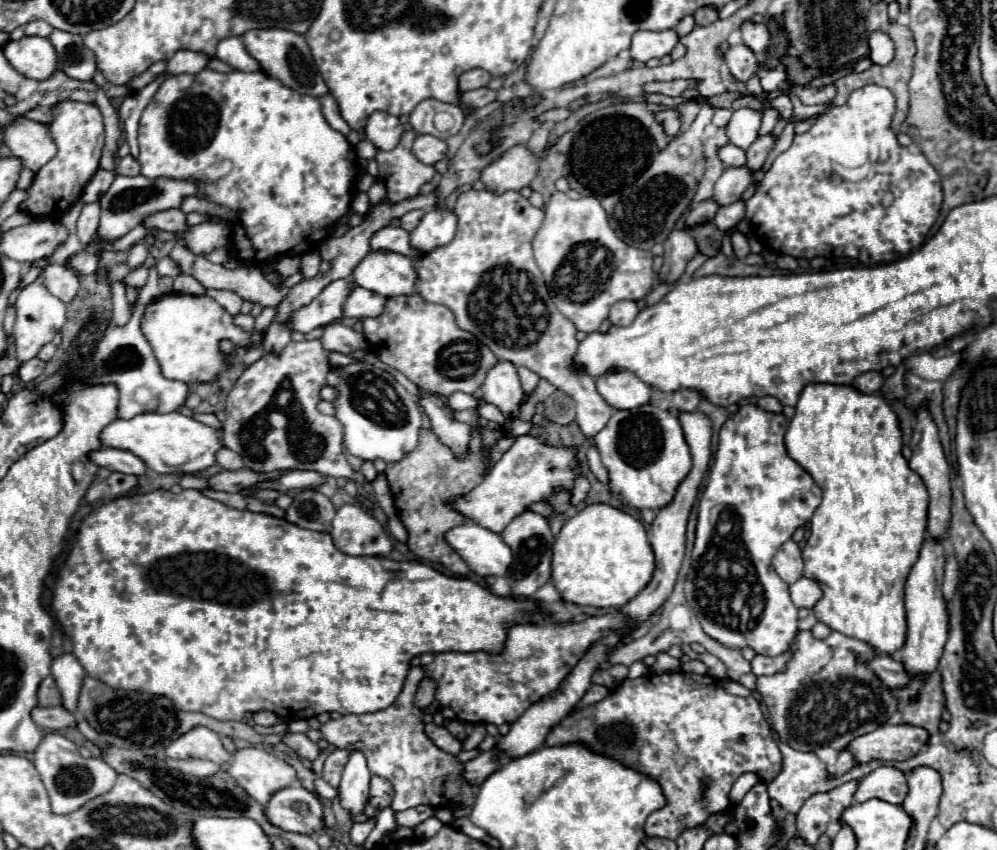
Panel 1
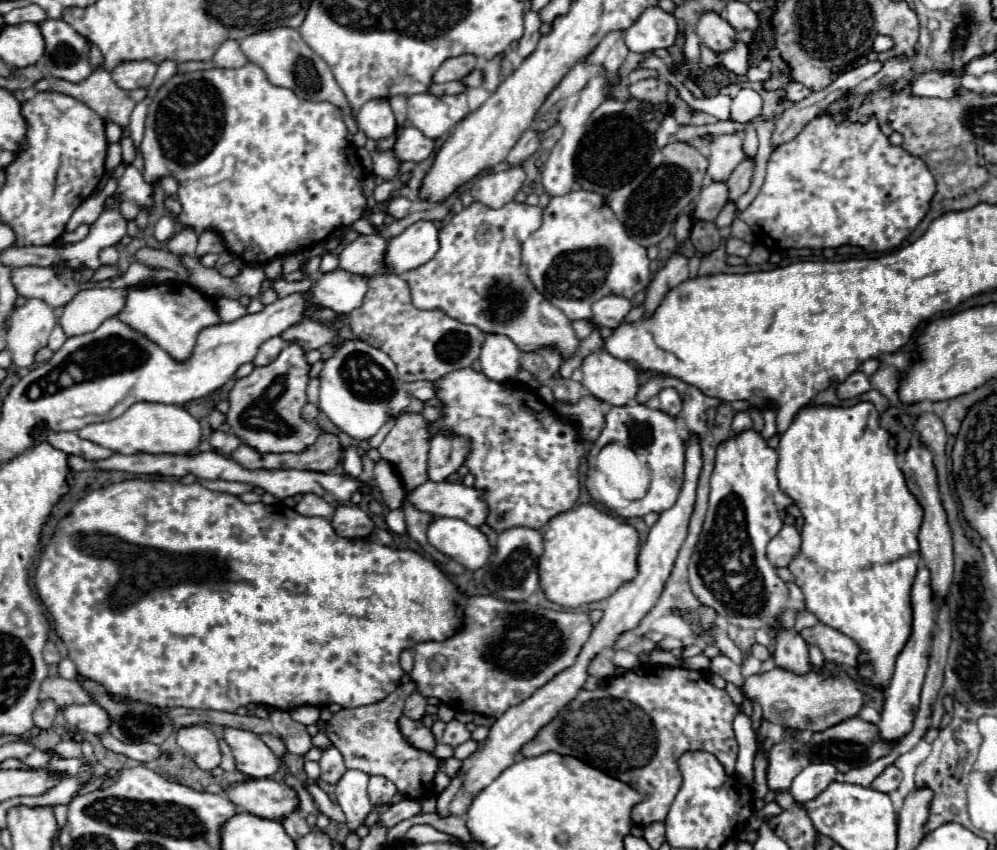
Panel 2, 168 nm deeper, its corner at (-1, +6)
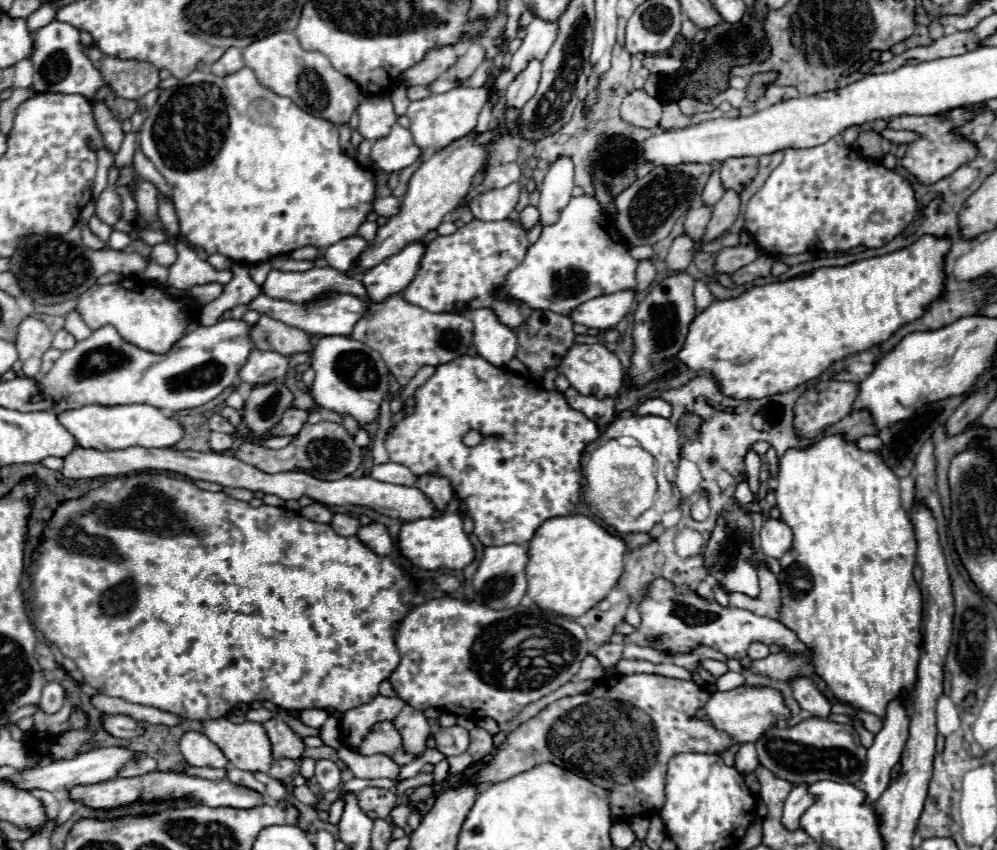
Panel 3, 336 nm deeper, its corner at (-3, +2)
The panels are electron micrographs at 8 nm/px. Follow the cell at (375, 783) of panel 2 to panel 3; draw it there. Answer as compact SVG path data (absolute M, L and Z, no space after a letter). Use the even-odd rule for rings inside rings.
M364 788L358 794L360 800L360 808L372 818L388 818L390 810L396 804L396 794L392 790L384 790L384 788Z

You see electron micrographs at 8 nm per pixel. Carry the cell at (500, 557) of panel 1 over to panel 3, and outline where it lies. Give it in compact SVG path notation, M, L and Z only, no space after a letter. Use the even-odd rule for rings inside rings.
M455 493L446 508L446 514L438 518L422 518L408 522L400 528L400 552L410 558L416 566L422 566L426 570L464 570L474 558L476 550L468 538L468 534L462 530L462 520L458 516L462 502Z

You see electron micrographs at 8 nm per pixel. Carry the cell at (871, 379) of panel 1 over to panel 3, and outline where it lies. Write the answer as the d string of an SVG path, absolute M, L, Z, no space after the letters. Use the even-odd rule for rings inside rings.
M824 380L818 382L814 388L808 388L796 402L796 418L794 418L794 426L802 436L816 436L820 434L826 426L838 422L840 418L844 418L852 406L854 400L858 396L858 382L840 382L840 380Z

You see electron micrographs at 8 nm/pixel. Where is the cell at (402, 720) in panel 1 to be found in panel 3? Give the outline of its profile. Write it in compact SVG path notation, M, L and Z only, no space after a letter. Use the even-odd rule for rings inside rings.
M376 696L372 702L362 704L358 708L352 708L342 714L340 718L340 734L342 734L342 744L348 746L350 750L358 752L362 740L370 732L370 728L376 722L382 720L394 720L398 712L406 706L402 698L386 698L386 696Z

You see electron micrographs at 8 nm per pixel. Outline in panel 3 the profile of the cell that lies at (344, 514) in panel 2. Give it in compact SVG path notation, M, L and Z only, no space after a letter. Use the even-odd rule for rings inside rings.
M334 514L330 526L332 526L334 532L338 532L340 536L354 536L354 534L358 534L360 522L358 522L354 516L348 516L348 514Z

